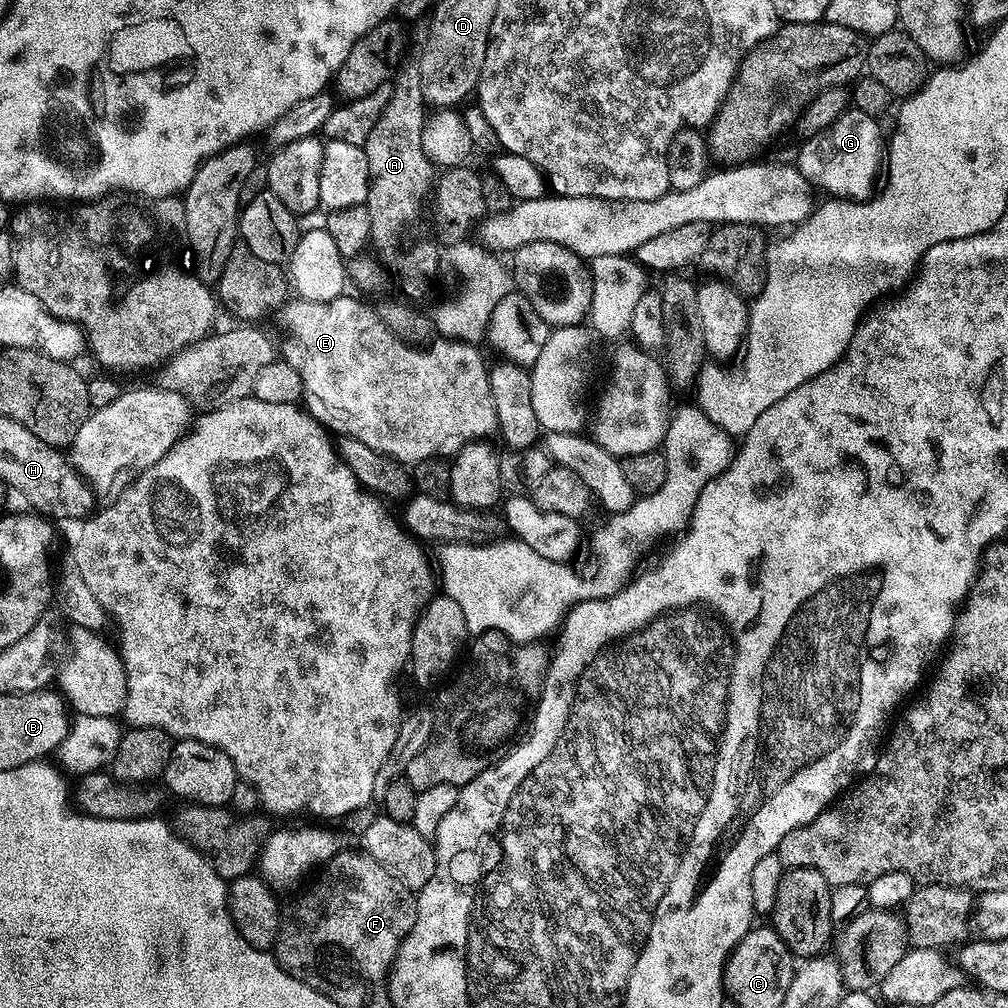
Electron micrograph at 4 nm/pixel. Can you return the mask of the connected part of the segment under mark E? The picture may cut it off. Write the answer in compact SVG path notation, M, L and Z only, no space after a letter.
M351 294L330 302L292 298L279 309L279 316L280 328L284 331L280 344L278 340L279 355L294 366L302 380L303 407L329 433L366 442L370 450L393 456L405 466L415 466L419 460L455 457L468 443L483 441L497 431L494 398L488 381L490 368L484 365L477 345L447 338L423 350L403 344L380 320L375 307L355 300Z

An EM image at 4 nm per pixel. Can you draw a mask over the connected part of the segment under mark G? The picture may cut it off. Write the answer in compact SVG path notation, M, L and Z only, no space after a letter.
M849 110L838 117L826 130L822 130L817 136L807 137L800 148L800 157L794 160L795 167L799 168L809 184L820 188L832 198L842 200L870 200L877 191L876 175L881 175L882 161L886 156L886 140L879 134L877 117L867 116L866 113L857 110Z

